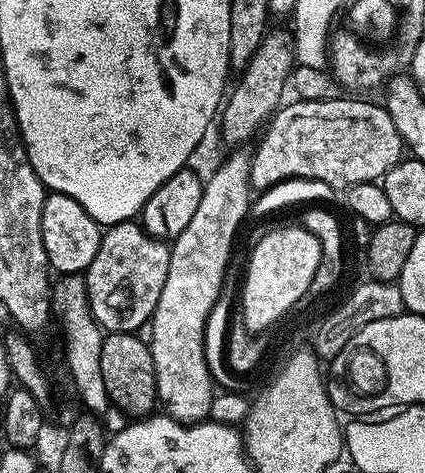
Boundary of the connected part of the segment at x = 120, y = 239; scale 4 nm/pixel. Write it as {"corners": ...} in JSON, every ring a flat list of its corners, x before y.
{"corners":[[132,220,106,227,102,231,103,239,97,248,97,256,93,256,93,264,89,264,85,272,91,315,100,328,113,334,139,332,142,331,142,326,144,329,150,323,151,315,157,308,157,300,161,300,161,288,165,288,165,276,169,273,170,245,164,239,147,233,137,223,138,221]]}

